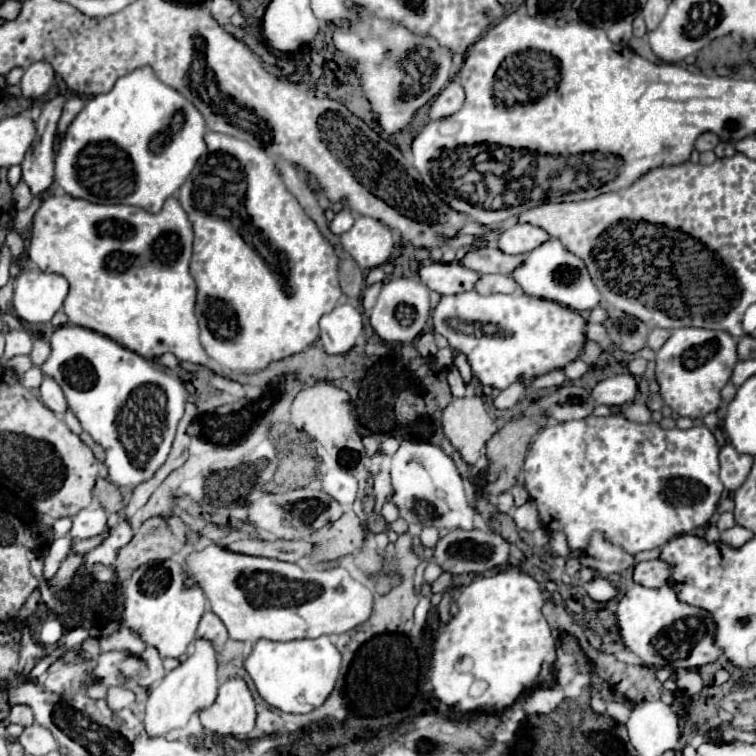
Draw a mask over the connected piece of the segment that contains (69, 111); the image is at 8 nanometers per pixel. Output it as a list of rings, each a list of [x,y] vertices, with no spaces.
[[[72,96],[66,100],[60,122],[58,122],[58,136],[64,136],[64,130],[72,124],[72,118],[76,118],[76,114],[82,110],[82,106],[84,106],[84,100],[80,96]]]

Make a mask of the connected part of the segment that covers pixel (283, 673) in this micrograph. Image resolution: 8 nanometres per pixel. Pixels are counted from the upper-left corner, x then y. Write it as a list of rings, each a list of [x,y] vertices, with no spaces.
[[[328,636],[302,638],[292,642],[258,640],[244,668],[256,684],[258,694],[274,708],[288,714],[308,714],[322,706],[338,680],[342,656]]]

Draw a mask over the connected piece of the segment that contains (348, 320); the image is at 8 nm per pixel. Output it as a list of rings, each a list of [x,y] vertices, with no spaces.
[[[354,304],[336,306],[320,318],[320,342],[328,354],[350,352],[362,334],[362,314]]]

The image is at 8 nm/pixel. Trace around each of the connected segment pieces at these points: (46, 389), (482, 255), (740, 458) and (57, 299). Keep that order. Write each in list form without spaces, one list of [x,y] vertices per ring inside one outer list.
[[[44,378],[42,386],[40,386],[40,396],[42,396],[42,402],[56,414],[64,414],[68,410],[68,404],[66,404],[66,398],[64,398],[64,392],[62,388],[56,384],[56,380],[52,378]]]
[[[486,246],[468,250],[460,264],[478,274],[510,274],[522,260],[524,256],[508,256],[498,246]]]
[[[724,444],[720,448],[720,480],[728,490],[736,490],[744,484],[750,468],[752,468],[752,456],[740,454],[734,450],[732,444]]]
[[[36,266],[26,268],[14,280],[12,306],[16,298],[18,318],[30,324],[50,322],[52,316],[62,308],[68,294],[68,282],[64,276],[46,274]]]

